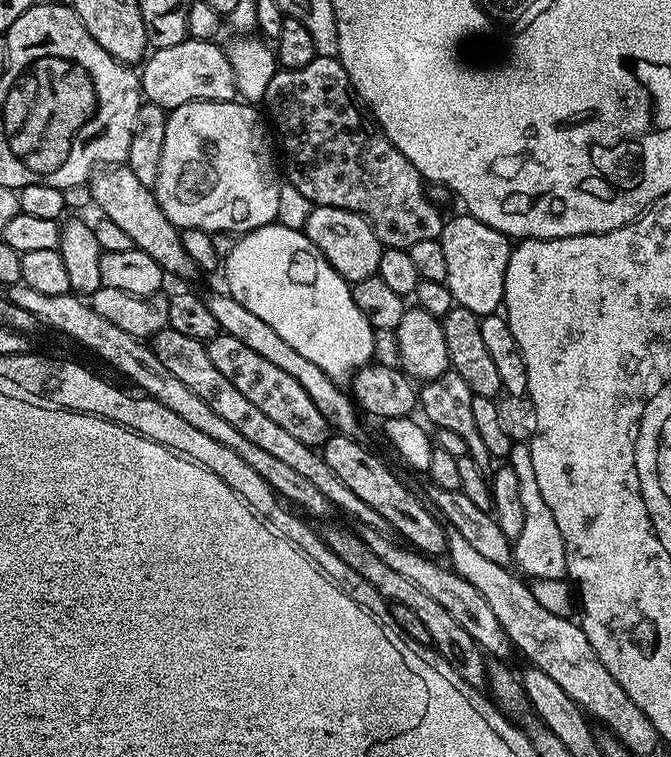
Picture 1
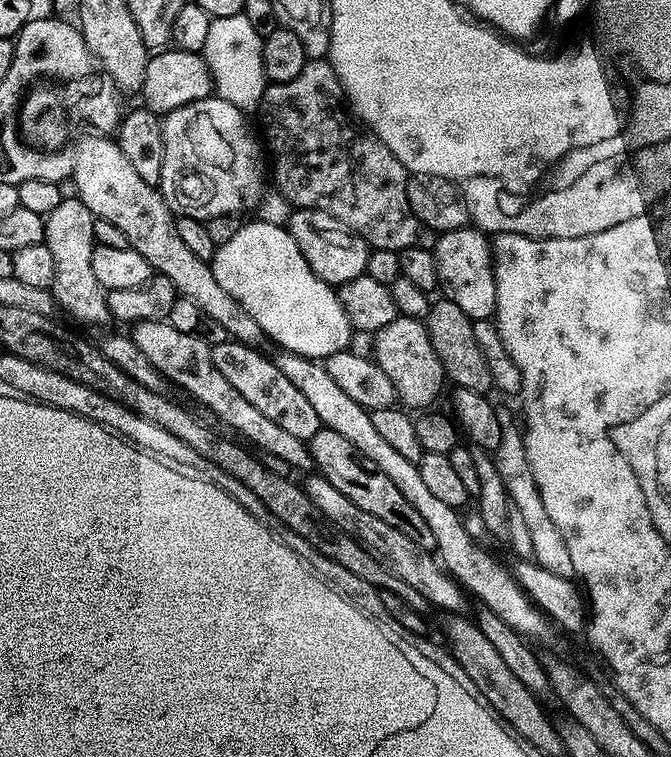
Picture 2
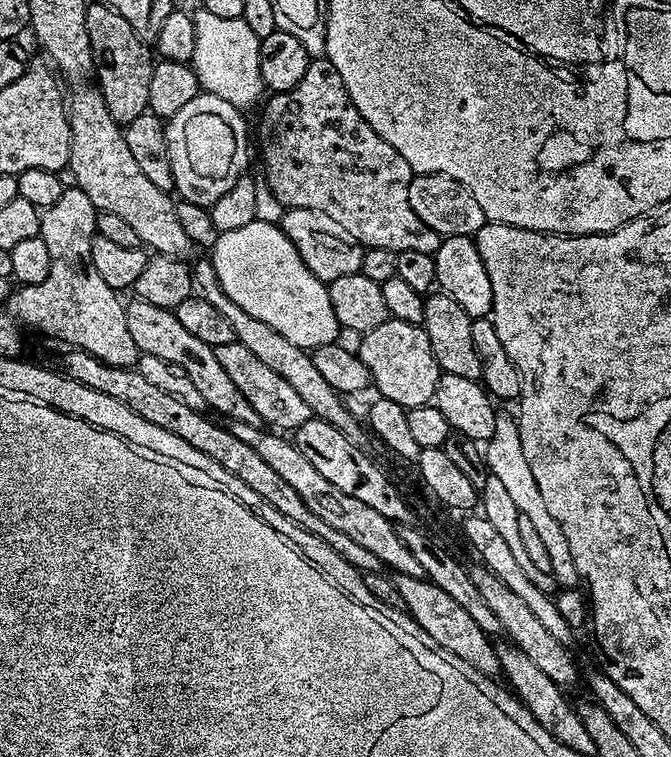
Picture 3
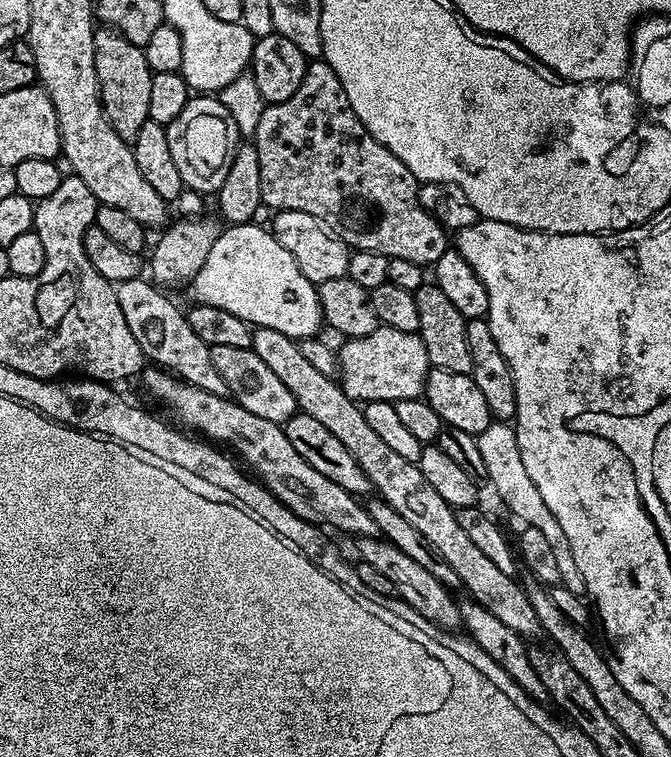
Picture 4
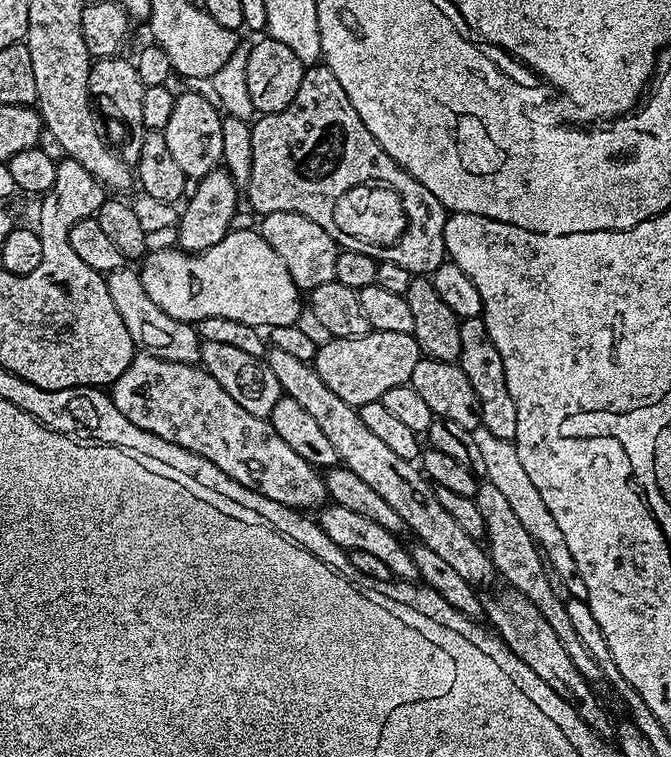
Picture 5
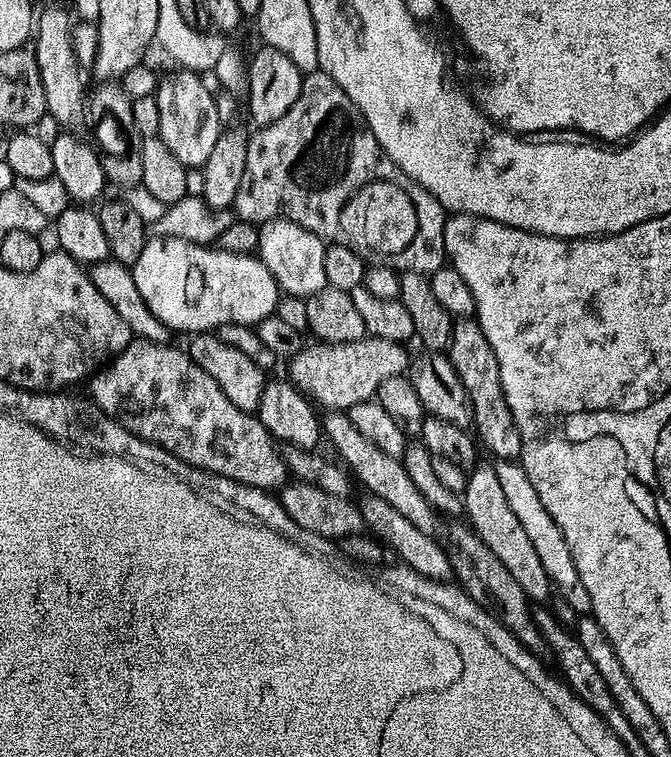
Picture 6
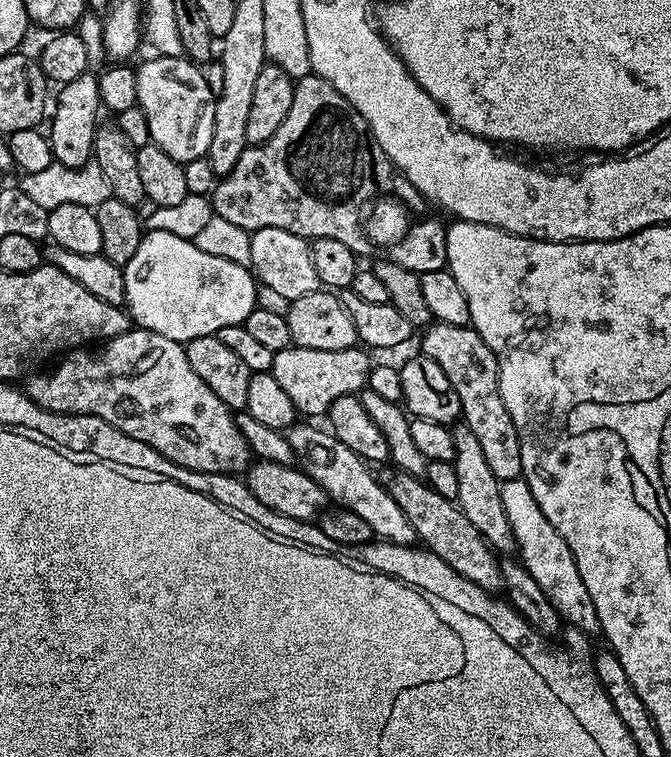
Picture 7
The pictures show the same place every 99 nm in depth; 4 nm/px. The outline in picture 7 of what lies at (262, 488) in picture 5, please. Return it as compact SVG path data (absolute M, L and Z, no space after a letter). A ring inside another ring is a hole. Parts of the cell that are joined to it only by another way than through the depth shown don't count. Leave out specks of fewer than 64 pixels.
M136 326L97 348L100 348L97 352L73 350L67 353L49 376L29 375L26 380L28 399L34 401L37 408L60 412L63 416L96 415L122 434L152 447L179 468L215 472L218 476L247 473L254 457L242 430L238 430L233 409L227 408L222 398L194 374L194 366L190 366L181 341Z

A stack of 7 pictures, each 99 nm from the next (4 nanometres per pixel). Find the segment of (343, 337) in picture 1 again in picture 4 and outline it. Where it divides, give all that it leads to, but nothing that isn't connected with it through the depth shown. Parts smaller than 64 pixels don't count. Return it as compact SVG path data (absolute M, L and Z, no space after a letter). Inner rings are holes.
M256 222L234 224L225 227L220 237L214 242L210 254L206 257L206 266L198 270L198 274L190 282L192 300L197 304L218 306L218 310L230 310L230 314L238 314L248 324L256 328L278 330L278 334L286 334L297 342L315 337L322 328L320 315L320 294L317 285L311 284L298 270L298 262L294 262L294 254L278 242L267 227L259 228Z

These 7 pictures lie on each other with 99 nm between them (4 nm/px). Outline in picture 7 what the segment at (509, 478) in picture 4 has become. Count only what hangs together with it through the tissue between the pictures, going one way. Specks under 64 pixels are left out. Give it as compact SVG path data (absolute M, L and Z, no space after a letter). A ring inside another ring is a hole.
M521 478L519 480L505 480L500 485L502 490L502 506L506 506L506 518L510 518L512 533L516 539L515 551L518 559L526 571L542 586L542 594L550 598L550 602L558 610L561 621L581 628L588 636L601 635L598 622L598 610L582 582L582 574L578 574L578 566L574 562L574 554L570 554L570 546L550 526L546 514L534 502L534 494L530 486ZM520 552L520 553L519 553Z

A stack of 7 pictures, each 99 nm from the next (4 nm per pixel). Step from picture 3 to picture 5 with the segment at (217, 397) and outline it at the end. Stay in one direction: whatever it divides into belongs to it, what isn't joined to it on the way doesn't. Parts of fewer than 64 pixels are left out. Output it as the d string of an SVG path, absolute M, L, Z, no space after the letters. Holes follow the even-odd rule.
M125 266L107 273L108 289L114 307L122 314L122 322L126 322L126 330L130 330L130 338L141 353L166 358L166 362L182 362L196 364L200 359L200 333L187 320L175 320L146 294L146 286L142 286L139 271L135 267Z

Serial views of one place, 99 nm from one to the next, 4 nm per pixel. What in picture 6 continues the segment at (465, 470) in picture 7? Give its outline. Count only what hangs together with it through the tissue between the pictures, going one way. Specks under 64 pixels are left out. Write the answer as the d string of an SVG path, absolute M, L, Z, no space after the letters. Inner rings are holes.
M477 466L471 469L462 497L464 500L463 515L466 519L468 518L467 523L472 531L478 534L478 538L482 538L482 542L486 542L486 546L490 546L490 550L494 550L498 562L502 562L502 566L510 574L514 574L518 586L522 586L529 601L547 601L550 596L548 575L546 570L542 570L542 564L538 562L538 554L535 553L534 546L530 546L530 538L526 538L526 530L522 530L518 518L514 518L514 512L510 510L510 504L506 502L506 496L502 494L502 485L498 482L495 467Z

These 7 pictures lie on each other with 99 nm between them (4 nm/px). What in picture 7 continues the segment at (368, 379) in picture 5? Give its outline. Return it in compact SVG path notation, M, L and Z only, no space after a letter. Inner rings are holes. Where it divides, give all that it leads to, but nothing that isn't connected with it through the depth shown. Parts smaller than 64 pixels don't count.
M289 346L272 354L272 377L294 402L297 413L304 418L323 417L334 398L359 393L367 385L369 353L363 347L346 350L306 350Z

